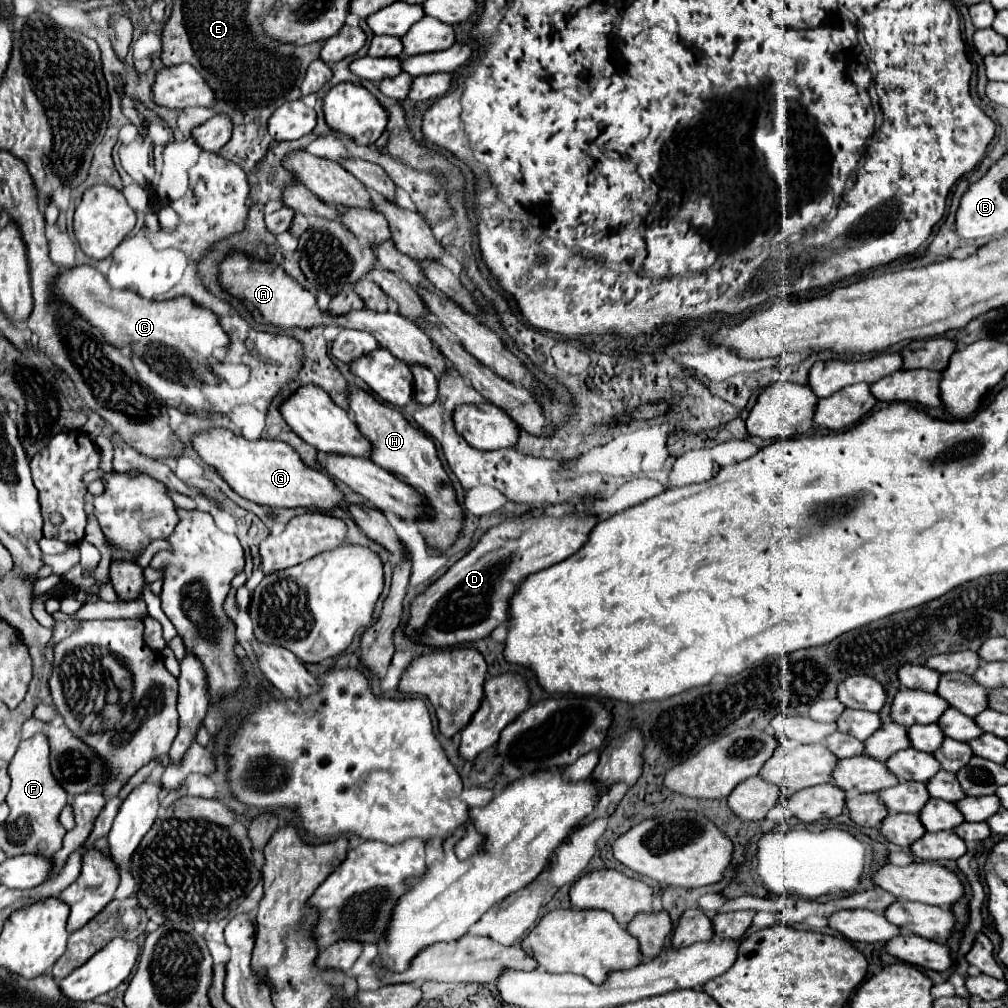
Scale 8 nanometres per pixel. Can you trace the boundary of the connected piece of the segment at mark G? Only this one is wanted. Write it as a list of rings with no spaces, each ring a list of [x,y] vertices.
[[[212,427],[192,437],[192,447],[200,459],[214,467],[218,475],[240,497],[266,507],[306,507],[318,511],[330,511],[342,503],[342,493],[332,483],[330,475],[318,469],[310,469],[302,463],[298,453],[282,441],[272,439],[244,439],[224,427]]]

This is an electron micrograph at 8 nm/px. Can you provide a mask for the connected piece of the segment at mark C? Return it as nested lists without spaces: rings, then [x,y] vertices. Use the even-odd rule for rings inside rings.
[[[82,265],[72,271],[62,273],[54,283],[54,295],[74,307],[86,321],[98,327],[106,341],[122,349],[130,347],[138,357],[142,357],[148,365],[156,367],[170,379],[180,379],[184,385],[194,383],[198,367],[198,379],[206,383],[214,383],[212,365],[200,367],[198,363],[210,363],[212,351],[220,347],[228,347],[228,335],[222,331],[218,317],[192,303],[190,297],[176,297],[170,301],[146,301],[134,291],[112,289],[102,273],[96,269]]]

